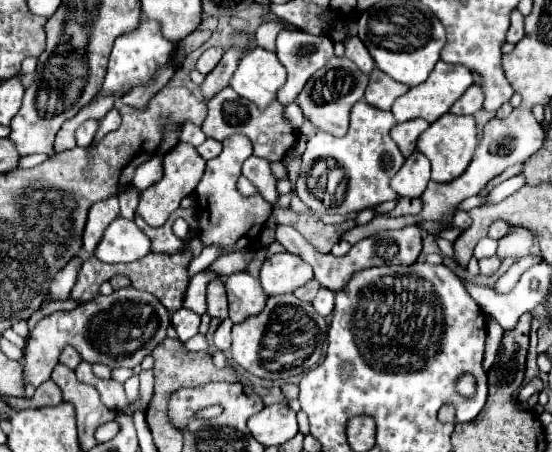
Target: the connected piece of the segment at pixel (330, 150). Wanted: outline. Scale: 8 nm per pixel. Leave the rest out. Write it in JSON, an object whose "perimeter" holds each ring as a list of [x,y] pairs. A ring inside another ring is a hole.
{"perimeter":[[[360,100],[350,112],[350,130],[344,138],[336,138],[328,132],[318,132],[316,136],[312,136],[302,154],[302,174],[296,182],[296,192],[300,200],[318,214],[348,214],[348,212],[360,212],[360,210],[378,206],[386,200],[398,198],[388,184],[390,178],[404,164],[404,156],[400,154],[396,142],[388,134],[394,124],[396,124],[396,118],[392,116],[392,112],[384,112]],[[326,158],[336,160],[336,164],[344,168],[344,178],[336,192],[336,200],[328,206],[324,206],[322,200],[318,200],[306,186],[306,172],[312,168],[312,160],[326,160]]]}

